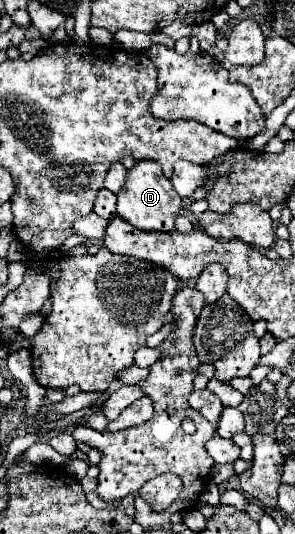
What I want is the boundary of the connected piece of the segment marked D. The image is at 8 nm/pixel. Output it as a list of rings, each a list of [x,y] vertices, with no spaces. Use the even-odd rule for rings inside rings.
[[[143,159],[127,171],[125,187],[117,193],[117,213],[131,225],[145,231],[175,231],[175,219],[181,211],[181,197],[171,187],[171,181],[163,175],[161,165]]]

